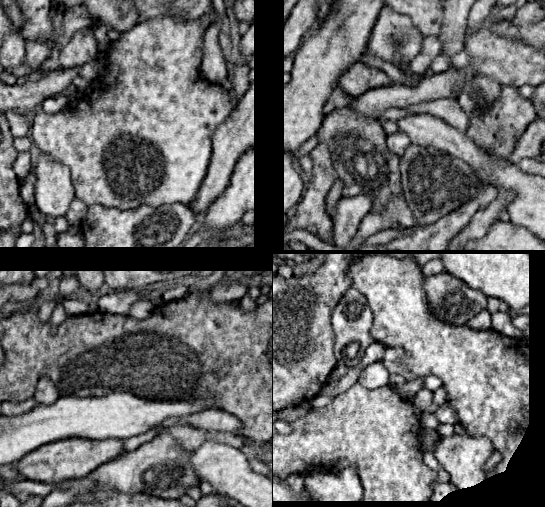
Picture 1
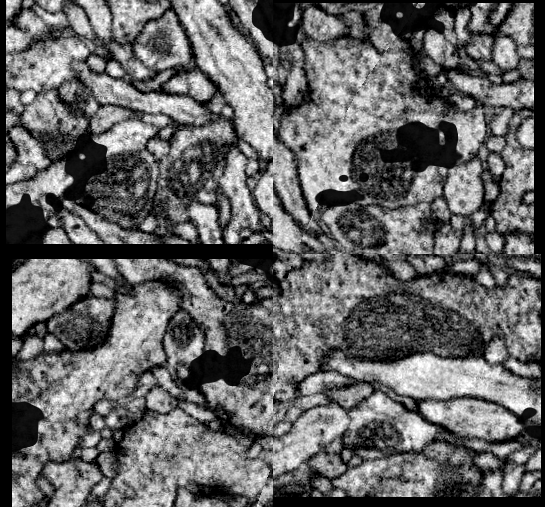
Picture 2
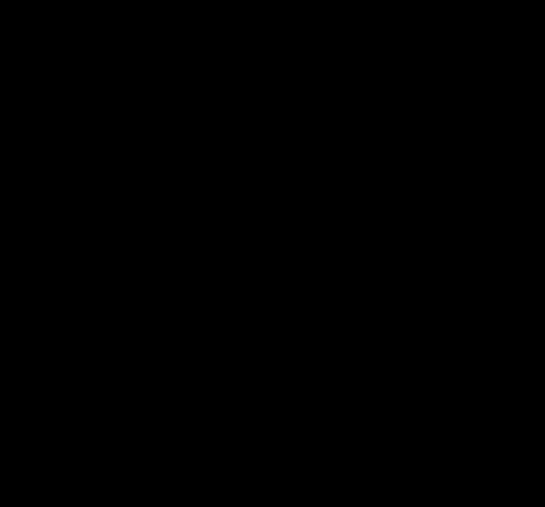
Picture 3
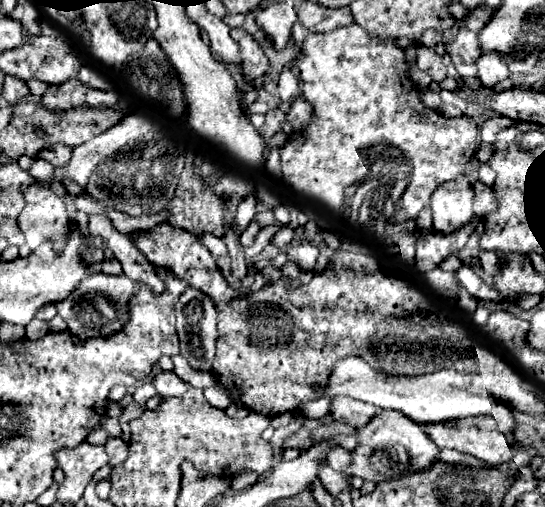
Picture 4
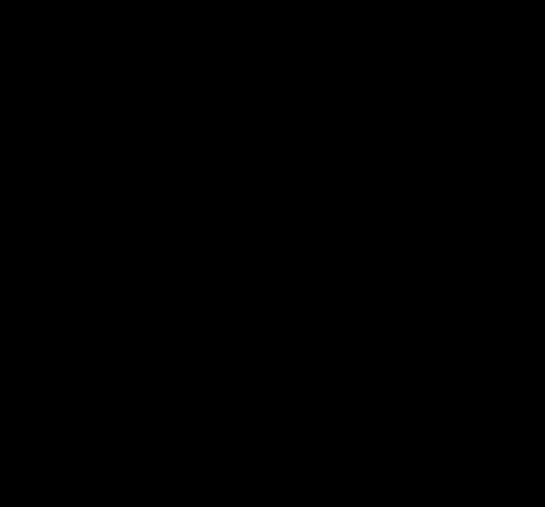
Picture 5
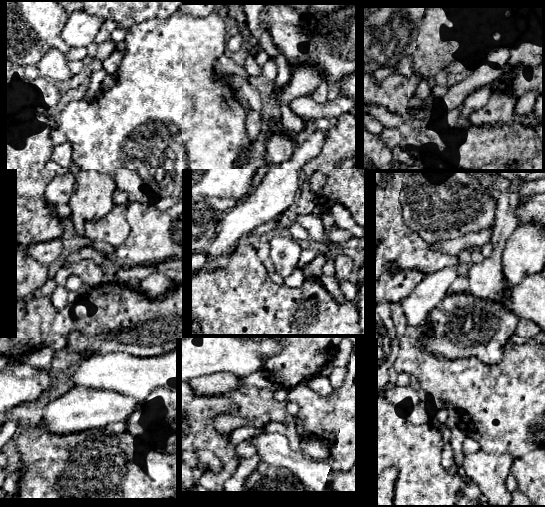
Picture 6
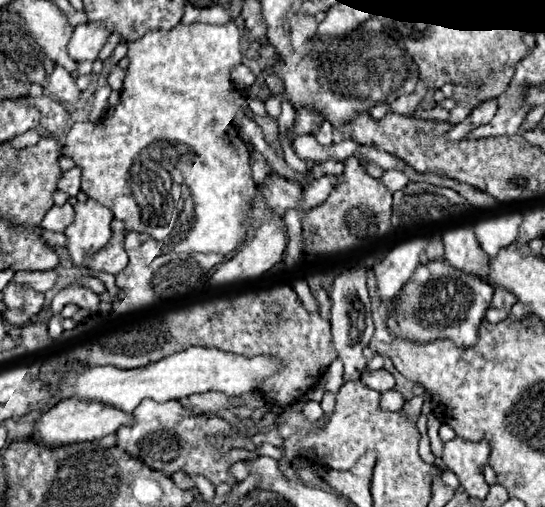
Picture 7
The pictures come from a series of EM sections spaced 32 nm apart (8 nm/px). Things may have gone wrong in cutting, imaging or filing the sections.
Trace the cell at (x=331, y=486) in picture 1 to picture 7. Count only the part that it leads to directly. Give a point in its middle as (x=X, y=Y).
(x=356, y=485)

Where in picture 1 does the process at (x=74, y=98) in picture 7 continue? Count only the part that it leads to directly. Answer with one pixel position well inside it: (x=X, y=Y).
(x=12, y=51)

